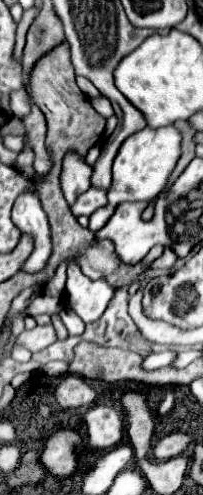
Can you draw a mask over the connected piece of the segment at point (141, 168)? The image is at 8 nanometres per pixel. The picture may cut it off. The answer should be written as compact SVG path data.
M171 124L171 126L161 126L161 128L149 128L145 126L143 130L135 132L129 136L123 146L119 148L119 154L113 162L113 184L107 190L109 206L101 208L89 218L89 230L97 232L107 224L107 216L115 210L117 204L127 202L127 198L137 198L137 200L151 200L169 182L171 172L175 170L175 164L181 156L181 132Z

